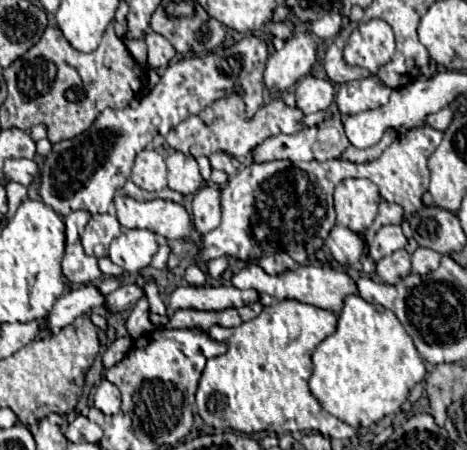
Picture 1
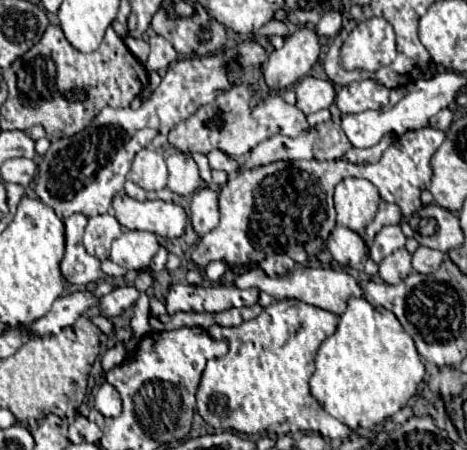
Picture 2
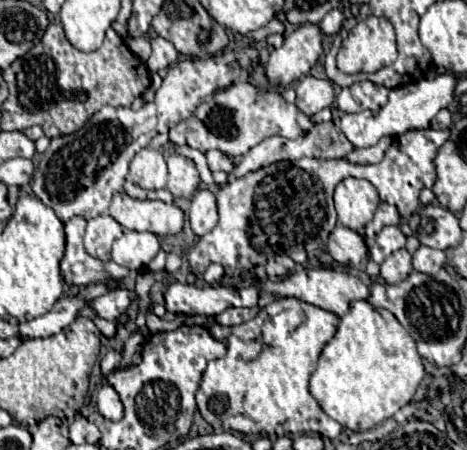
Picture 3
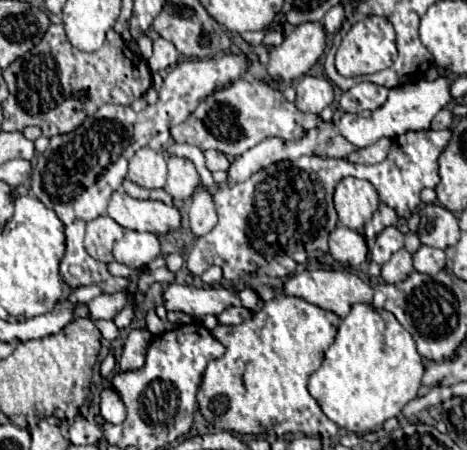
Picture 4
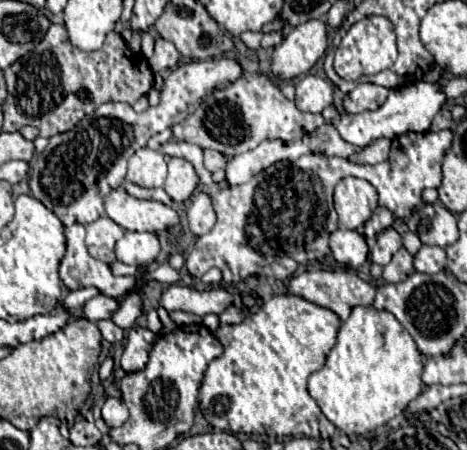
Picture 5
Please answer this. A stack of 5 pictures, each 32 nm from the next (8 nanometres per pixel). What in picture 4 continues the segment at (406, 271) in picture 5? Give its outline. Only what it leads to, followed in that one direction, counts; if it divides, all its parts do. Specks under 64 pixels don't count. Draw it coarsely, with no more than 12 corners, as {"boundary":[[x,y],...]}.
{"boundary":[[406,248],[394,252],[382,266],[388,284],[406,280],[412,268],[412,256]]}

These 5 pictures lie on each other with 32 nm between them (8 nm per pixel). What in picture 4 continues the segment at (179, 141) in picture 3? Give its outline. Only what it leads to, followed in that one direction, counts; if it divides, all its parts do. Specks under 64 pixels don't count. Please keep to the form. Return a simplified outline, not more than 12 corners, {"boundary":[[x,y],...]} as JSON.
{"boundary":[[236,80],[170,130],[236,158],[316,128],[268,84]]}

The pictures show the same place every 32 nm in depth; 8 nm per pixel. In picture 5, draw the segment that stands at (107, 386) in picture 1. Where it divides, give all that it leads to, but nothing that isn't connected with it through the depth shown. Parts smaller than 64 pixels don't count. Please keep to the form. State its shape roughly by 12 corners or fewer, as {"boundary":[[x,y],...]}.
{"boundary":[[108,396],[102,418],[112,428],[128,420],[128,408],[120,398]]}

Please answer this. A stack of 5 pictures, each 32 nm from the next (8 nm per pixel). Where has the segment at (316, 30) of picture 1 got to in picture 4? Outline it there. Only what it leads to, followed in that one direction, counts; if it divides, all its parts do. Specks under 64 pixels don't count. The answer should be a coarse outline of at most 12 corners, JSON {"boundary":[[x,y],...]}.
{"boundary":[[336,8],[322,20],[324,32],[338,32],[344,20],[344,8]]}

